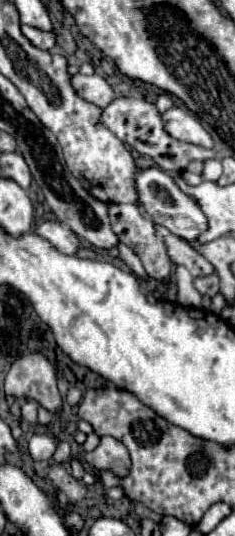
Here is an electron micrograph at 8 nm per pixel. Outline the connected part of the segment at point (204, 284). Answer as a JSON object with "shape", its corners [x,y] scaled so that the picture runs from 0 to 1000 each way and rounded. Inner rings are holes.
{"shape":[[[898,511],[898,515],[864,515],[864,519],[830,519],[830,537],[855,549],[881,549],[906,556],[932,545],[932,515]]]}

